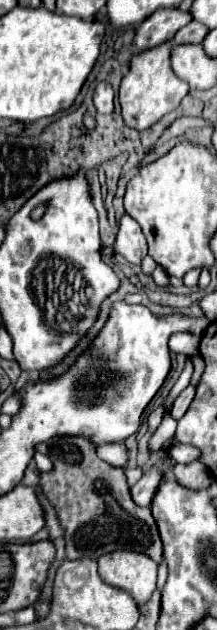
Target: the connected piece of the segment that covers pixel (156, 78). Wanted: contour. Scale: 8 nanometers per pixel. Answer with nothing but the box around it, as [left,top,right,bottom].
[120,40,188,130]

